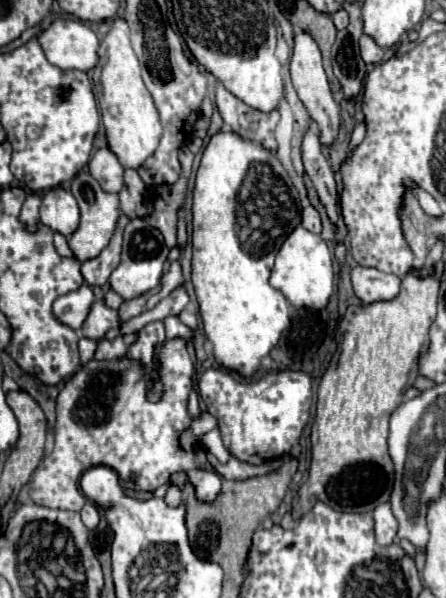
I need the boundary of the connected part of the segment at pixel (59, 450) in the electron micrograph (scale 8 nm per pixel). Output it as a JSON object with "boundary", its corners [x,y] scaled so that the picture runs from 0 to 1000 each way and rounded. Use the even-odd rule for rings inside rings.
{"boundary":[[[386,565],[350,582],[350,635],[336,635],[332,619],[283,595],[256,602],[202,602],[170,625],[161,625],[143,649],[126,666],[126,719],[121,719],[121,749],[99,763],[94,776],[76,786],[67,803],[63,829],[76,843],[103,849],[139,849],[139,853],[184,853],[193,843],[193,829],[179,816],[184,793],[206,779],[247,779],[265,789],[269,803],[283,806],[291,819],[309,823],[345,823],[354,813],[372,809],[390,789],[413,789],[435,813],[439,833],[448,839],[480,839],[493,826],[493,796],[484,789],[457,789],[439,776],[439,753],[453,739],[453,729],[489,712],[489,702],[453,689],[444,699],[422,689],[422,659],[435,645],[435,609],[417,589],[417,569]],[[345,652],[359,659],[350,672],[332,669],[332,656]]]}

